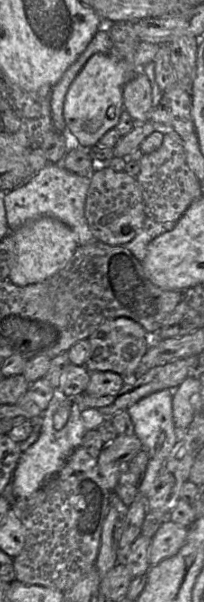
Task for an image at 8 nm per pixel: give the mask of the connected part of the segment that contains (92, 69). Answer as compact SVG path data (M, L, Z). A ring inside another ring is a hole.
M141 41L131 64L119 63L104 53L95 53L88 59L68 89L63 110L66 127L78 139L80 146L91 148L98 145L102 136L117 126L124 110L124 85L144 65L154 60L159 48L158 44Z

